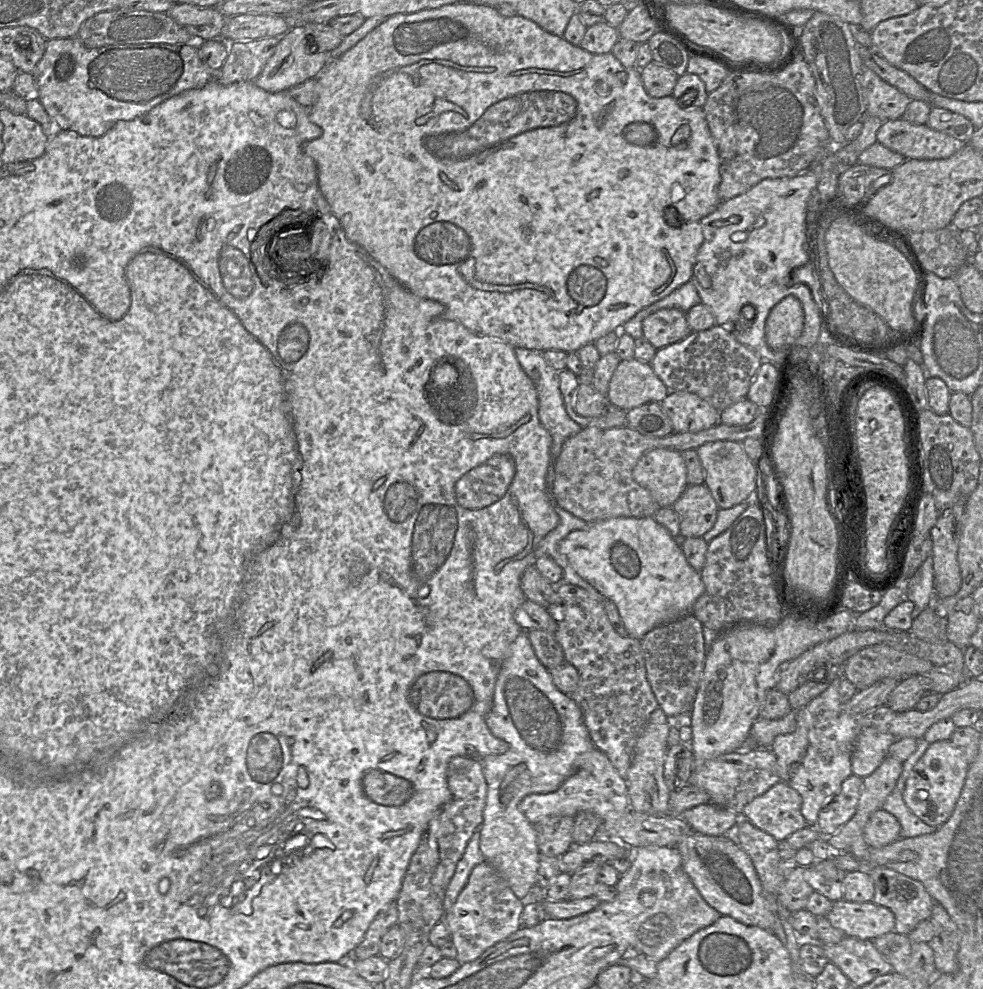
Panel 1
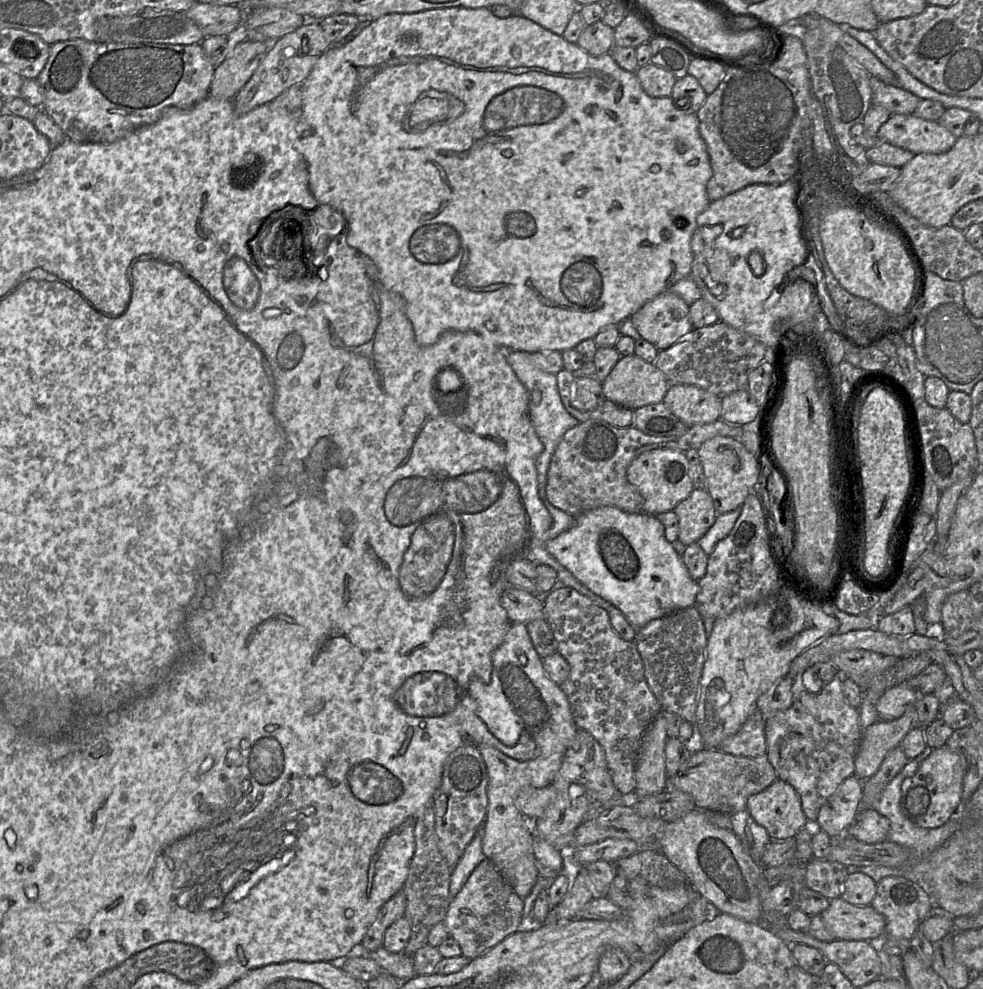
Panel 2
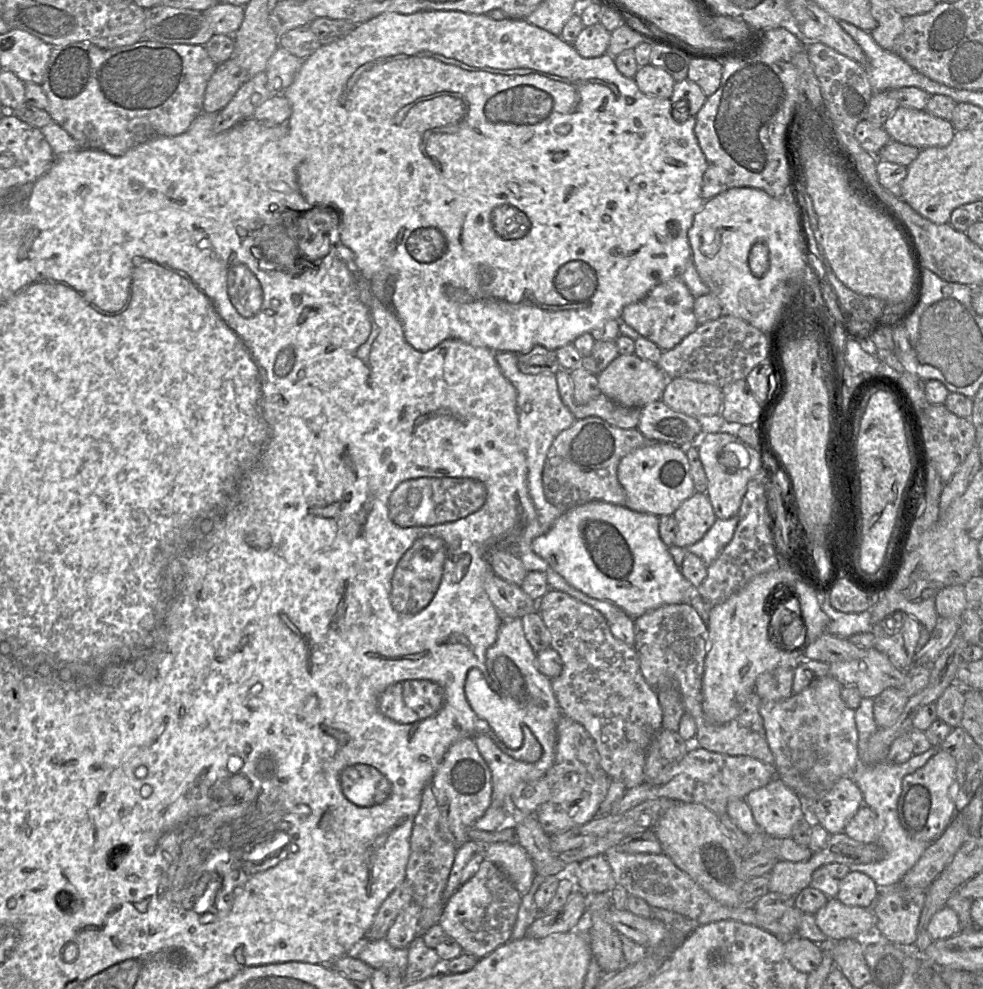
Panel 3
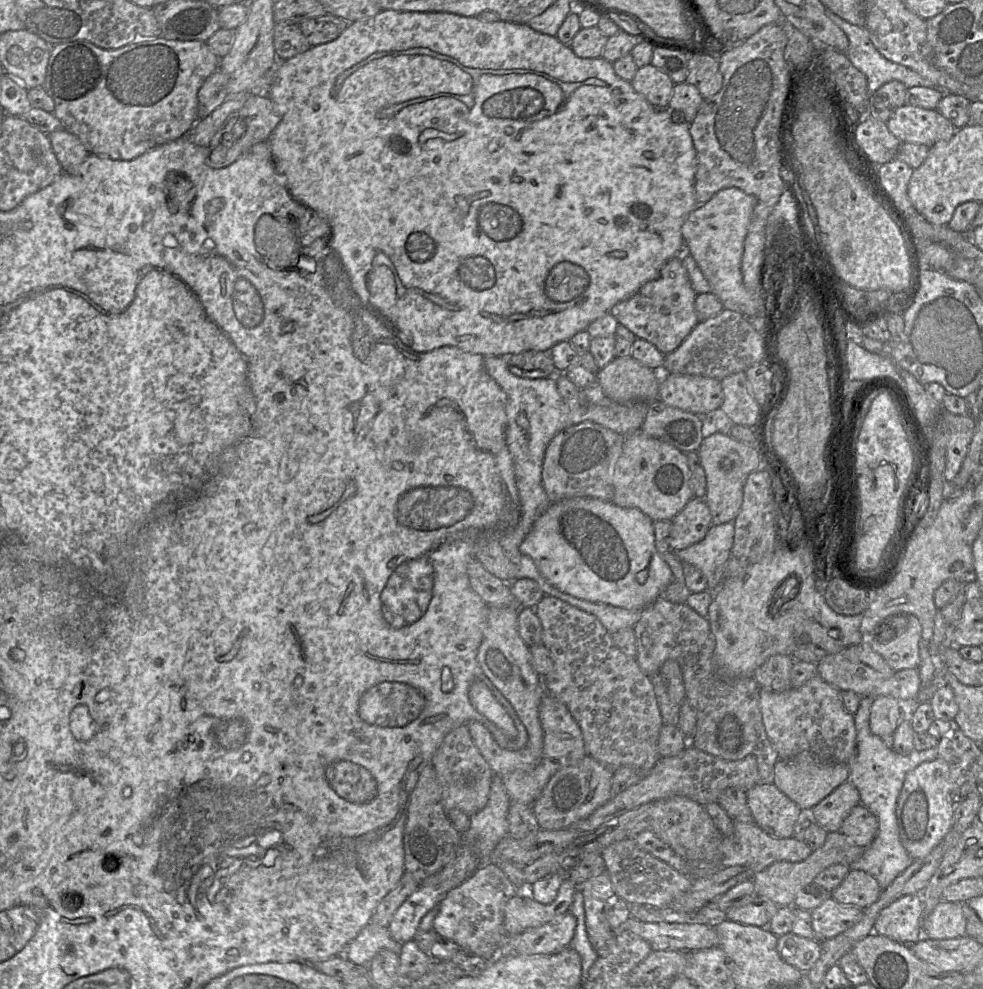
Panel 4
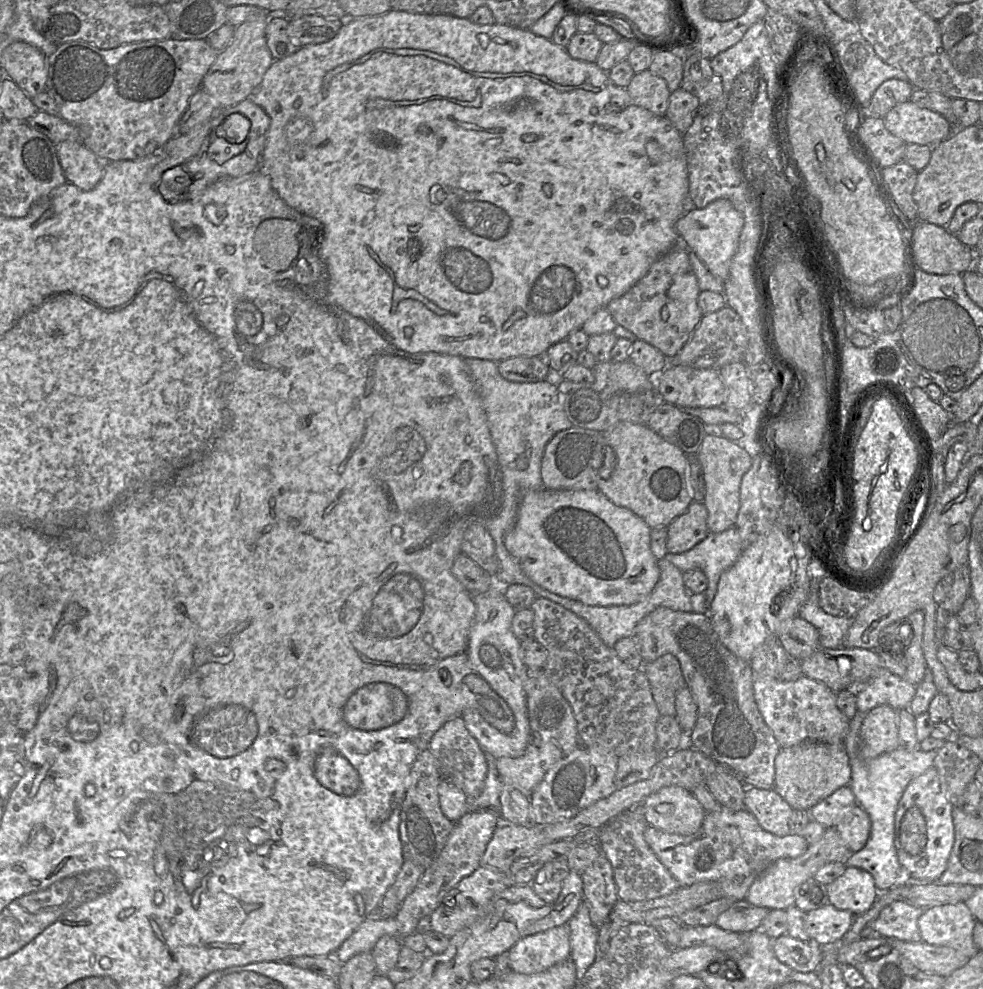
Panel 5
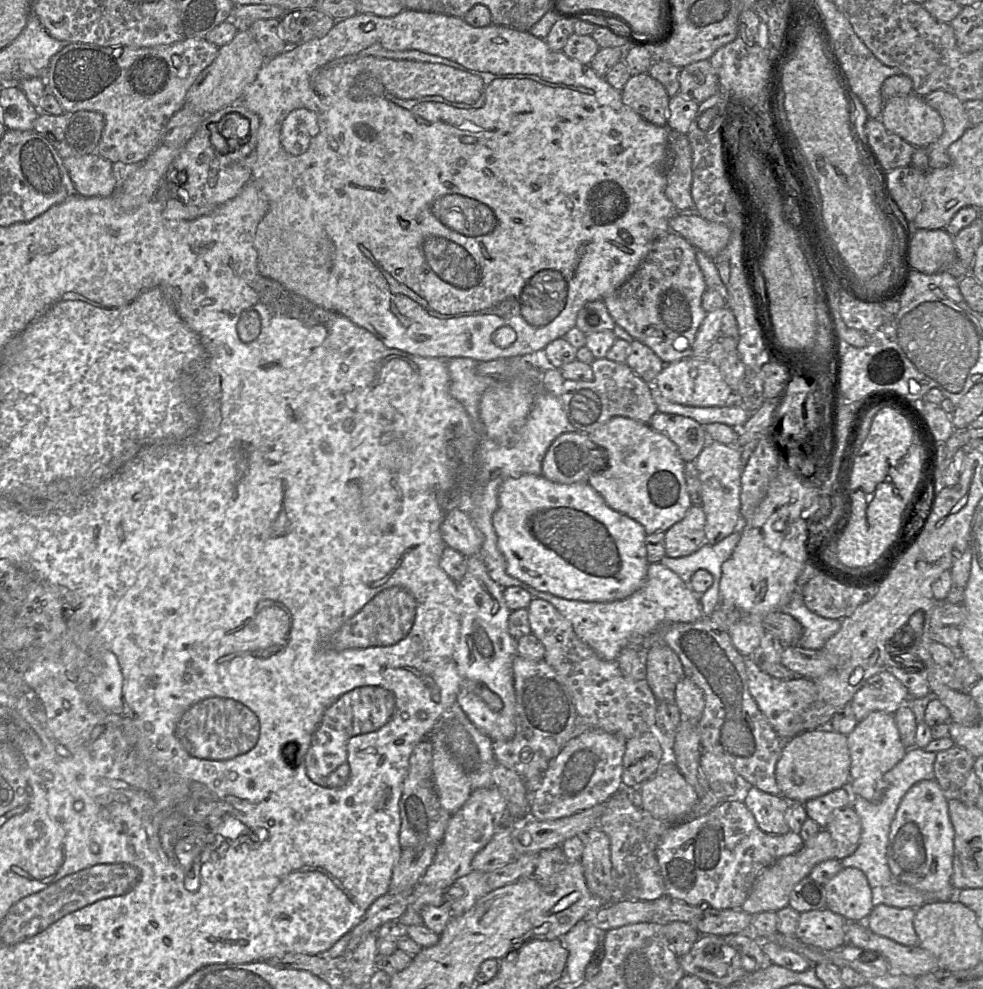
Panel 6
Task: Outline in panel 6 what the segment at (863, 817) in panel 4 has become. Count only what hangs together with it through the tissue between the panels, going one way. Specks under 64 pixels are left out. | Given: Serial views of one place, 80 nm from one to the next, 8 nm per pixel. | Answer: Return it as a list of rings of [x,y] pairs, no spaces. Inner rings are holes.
[[[853,805],[835,809],[825,827],[835,842],[835,858],[843,860],[857,849],[862,823]]]

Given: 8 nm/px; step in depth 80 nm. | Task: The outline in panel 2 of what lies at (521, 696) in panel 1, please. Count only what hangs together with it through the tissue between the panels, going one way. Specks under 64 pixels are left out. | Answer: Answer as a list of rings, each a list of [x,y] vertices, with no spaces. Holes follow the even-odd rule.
[[[514,622],[510,624],[503,643],[492,655],[491,683],[485,684],[477,677],[471,678],[469,682],[469,693],[478,704],[477,715],[498,740],[512,747],[518,743],[520,735],[524,733],[536,744],[536,757],[525,762],[512,759],[493,747],[479,747],[488,774],[488,807],[481,827],[482,852],[485,858],[495,865],[515,893],[523,899],[530,893],[538,873],[533,852],[532,821],[519,811],[516,806],[516,797],[524,787],[543,788],[552,783],[565,752],[578,731],[565,693],[547,676],[542,660],[533,647],[526,625]]]

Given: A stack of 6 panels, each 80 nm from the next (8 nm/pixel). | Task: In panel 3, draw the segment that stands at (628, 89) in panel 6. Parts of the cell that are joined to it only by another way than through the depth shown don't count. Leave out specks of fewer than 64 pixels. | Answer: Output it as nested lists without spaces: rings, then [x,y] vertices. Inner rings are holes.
[[[650,63],[639,67],[633,79],[642,93],[662,99],[670,99],[676,83],[668,72]]]

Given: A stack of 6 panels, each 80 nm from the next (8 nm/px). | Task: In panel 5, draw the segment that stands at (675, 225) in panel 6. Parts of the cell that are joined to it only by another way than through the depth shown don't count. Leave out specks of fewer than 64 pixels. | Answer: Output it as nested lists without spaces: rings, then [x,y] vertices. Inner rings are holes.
[[[719,198],[704,208],[693,208],[687,211],[676,222],[676,231],[690,250],[704,262],[710,272],[718,279],[725,281],[730,270],[739,237],[744,226],[744,216],[734,204],[725,198]]]

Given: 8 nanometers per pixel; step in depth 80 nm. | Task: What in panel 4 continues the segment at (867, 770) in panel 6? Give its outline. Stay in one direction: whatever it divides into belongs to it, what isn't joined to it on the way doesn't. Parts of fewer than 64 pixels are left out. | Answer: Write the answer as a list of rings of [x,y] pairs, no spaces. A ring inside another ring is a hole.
[[[891,696],[875,697],[869,719],[871,732],[885,741],[890,741],[905,717],[905,710],[904,704]]]

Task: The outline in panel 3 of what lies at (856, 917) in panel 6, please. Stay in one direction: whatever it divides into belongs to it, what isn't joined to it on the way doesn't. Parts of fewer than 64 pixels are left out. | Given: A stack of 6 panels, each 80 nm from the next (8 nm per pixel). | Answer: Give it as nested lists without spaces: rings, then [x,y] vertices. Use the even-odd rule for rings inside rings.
[[[850,871],[841,881],[836,899],[847,906],[872,909],[879,889],[876,882],[865,873]]]

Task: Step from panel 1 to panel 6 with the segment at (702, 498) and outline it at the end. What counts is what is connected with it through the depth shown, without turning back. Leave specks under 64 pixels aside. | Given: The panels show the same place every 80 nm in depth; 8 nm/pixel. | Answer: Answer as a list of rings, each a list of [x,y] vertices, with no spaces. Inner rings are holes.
[[[691,505],[684,518],[665,532],[665,551],[670,557],[684,557],[705,542],[706,515],[701,505]]]

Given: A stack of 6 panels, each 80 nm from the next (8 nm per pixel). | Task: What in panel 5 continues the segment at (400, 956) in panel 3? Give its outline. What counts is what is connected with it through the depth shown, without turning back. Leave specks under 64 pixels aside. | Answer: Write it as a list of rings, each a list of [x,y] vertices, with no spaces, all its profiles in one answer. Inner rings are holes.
[[[395,917],[366,919],[333,953],[333,957],[343,964],[357,954],[372,952],[377,941],[385,935],[401,938]]]

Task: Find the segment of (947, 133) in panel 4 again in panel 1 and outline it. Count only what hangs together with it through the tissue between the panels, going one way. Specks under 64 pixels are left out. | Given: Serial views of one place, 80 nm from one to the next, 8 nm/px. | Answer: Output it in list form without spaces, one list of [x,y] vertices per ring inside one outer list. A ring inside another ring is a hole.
[[[902,118],[884,121],[877,132],[877,142],[906,159],[945,159],[961,144],[927,124],[913,124]]]

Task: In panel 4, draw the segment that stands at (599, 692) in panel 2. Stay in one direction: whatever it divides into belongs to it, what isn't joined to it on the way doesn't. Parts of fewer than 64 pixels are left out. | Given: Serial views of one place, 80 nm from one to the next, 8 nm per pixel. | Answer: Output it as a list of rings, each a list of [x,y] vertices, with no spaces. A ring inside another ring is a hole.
[[[544,595],[544,597],[537,603],[537,605],[534,607],[534,611],[542,626],[542,644],[549,650],[553,661],[552,670],[548,674],[542,676],[545,692],[552,694],[569,709],[572,717],[575,719],[582,731],[584,744],[588,755],[608,766],[612,770],[622,766],[629,766],[635,768],[643,776],[645,776],[659,760],[658,737],[660,730],[664,725],[650,677],[641,670],[637,663],[636,657],[629,657],[625,655],[613,644],[611,634],[594,615],[584,612],[558,598],[547,595]]]

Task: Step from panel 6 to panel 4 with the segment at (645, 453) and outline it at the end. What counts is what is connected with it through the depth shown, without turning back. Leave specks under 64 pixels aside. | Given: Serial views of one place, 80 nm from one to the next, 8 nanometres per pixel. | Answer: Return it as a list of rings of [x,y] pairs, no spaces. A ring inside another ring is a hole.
[[[642,431],[625,435],[622,452],[613,472],[612,502],[624,508],[636,508],[651,520],[672,520],[694,497],[686,453]]]

